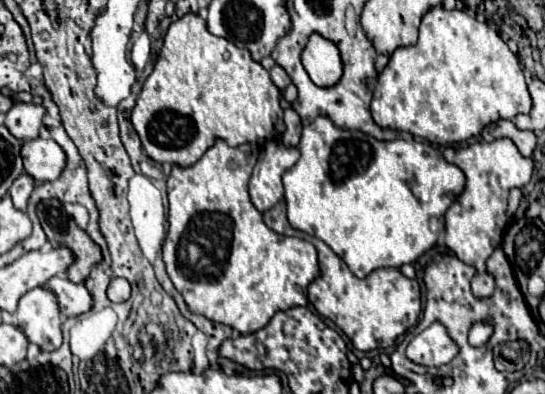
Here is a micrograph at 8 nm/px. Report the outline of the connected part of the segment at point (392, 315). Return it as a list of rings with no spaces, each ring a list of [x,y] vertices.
[[[284,201],[276,203],[272,209],[268,209],[264,213],[264,223],[280,235],[300,237],[304,241],[310,241],[318,249],[318,261],[320,261],[322,275],[310,285],[308,301],[314,305],[314,309],[322,317],[336,323],[358,351],[368,353],[374,349],[388,349],[396,343],[396,339],[406,329],[410,329],[418,323],[418,315],[422,311],[422,301],[420,301],[420,285],[416,279],[404,277],[400,273],[400,269],[378,269],[378,271],[372,271],[364,279],[354,277],[354,273],[348,269],[348,265],[324,241],[290,227],[290,223],[286,219]]]

